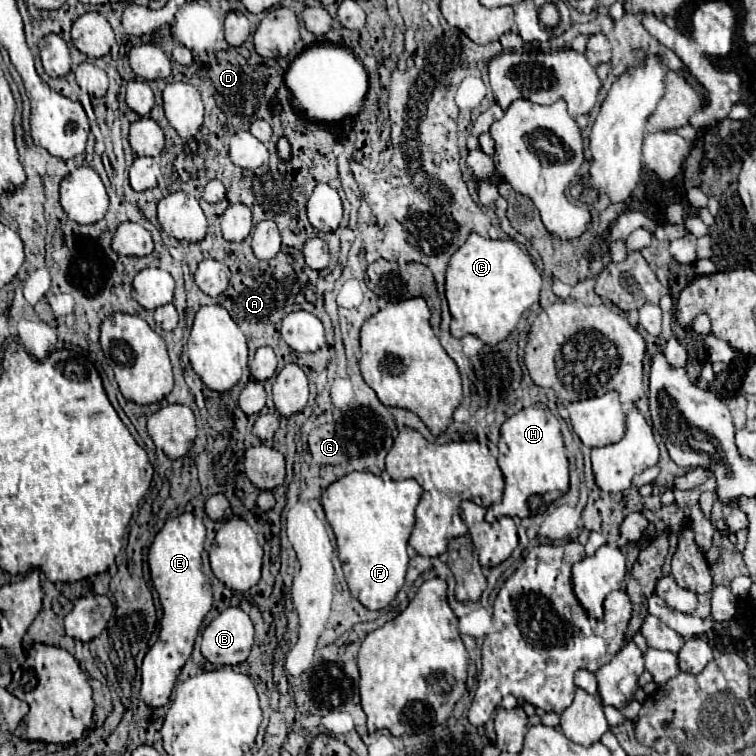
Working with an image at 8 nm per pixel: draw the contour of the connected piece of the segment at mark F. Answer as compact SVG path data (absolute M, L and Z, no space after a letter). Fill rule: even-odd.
M350 472L322 494L322 508L336 536L348 588L368 610L384 610L404 584L410 560L408 538L420 496L422 486L416 480L394 482L372 472Z

